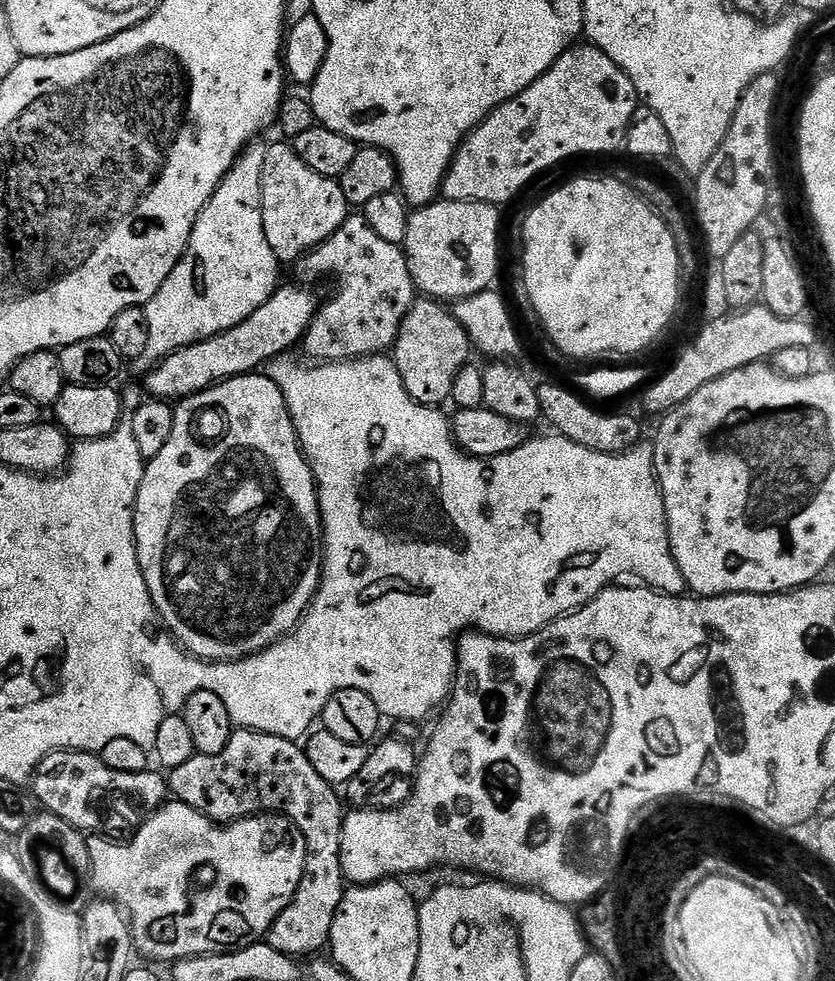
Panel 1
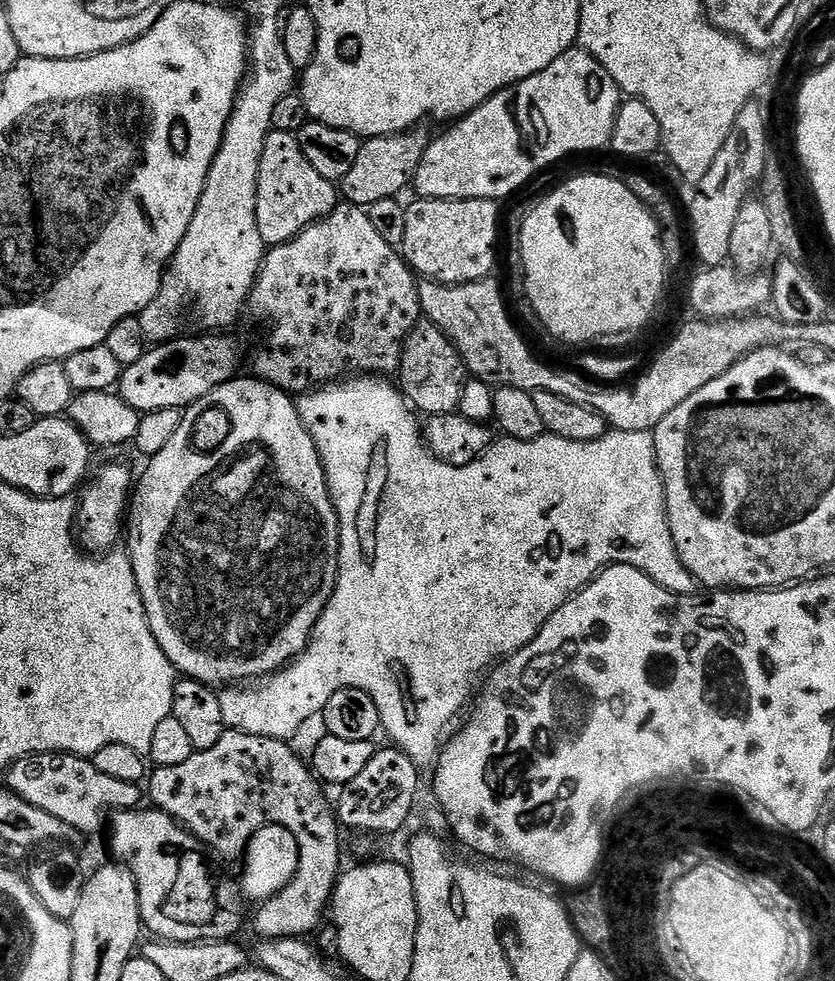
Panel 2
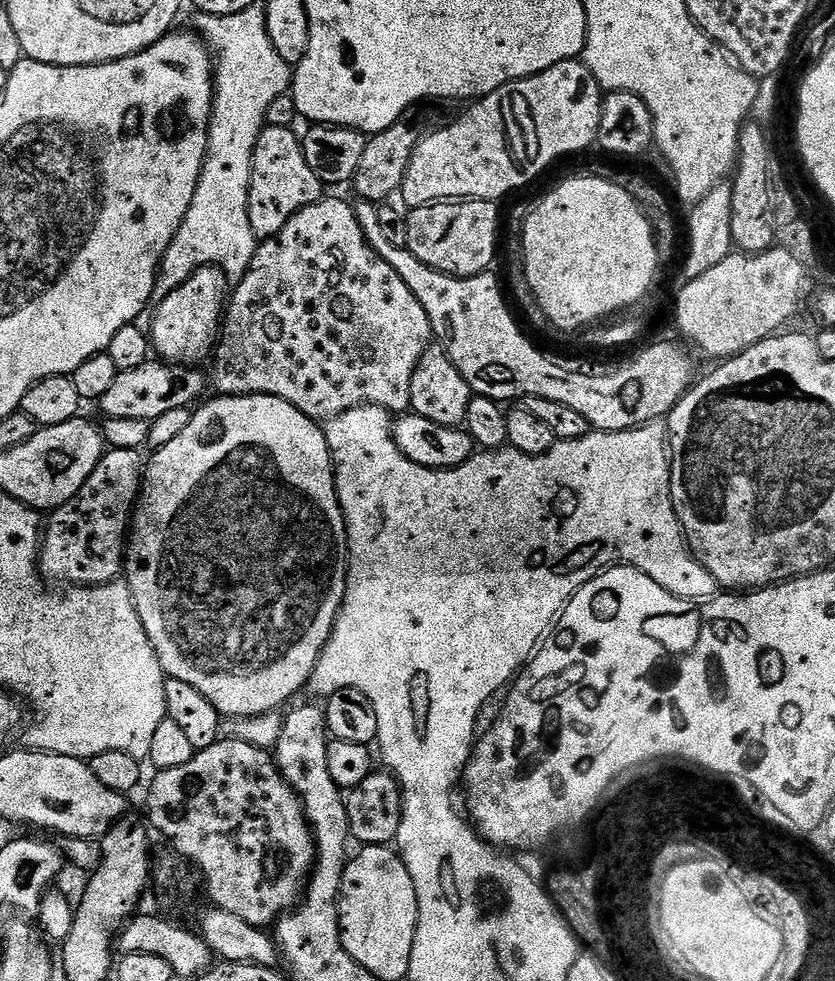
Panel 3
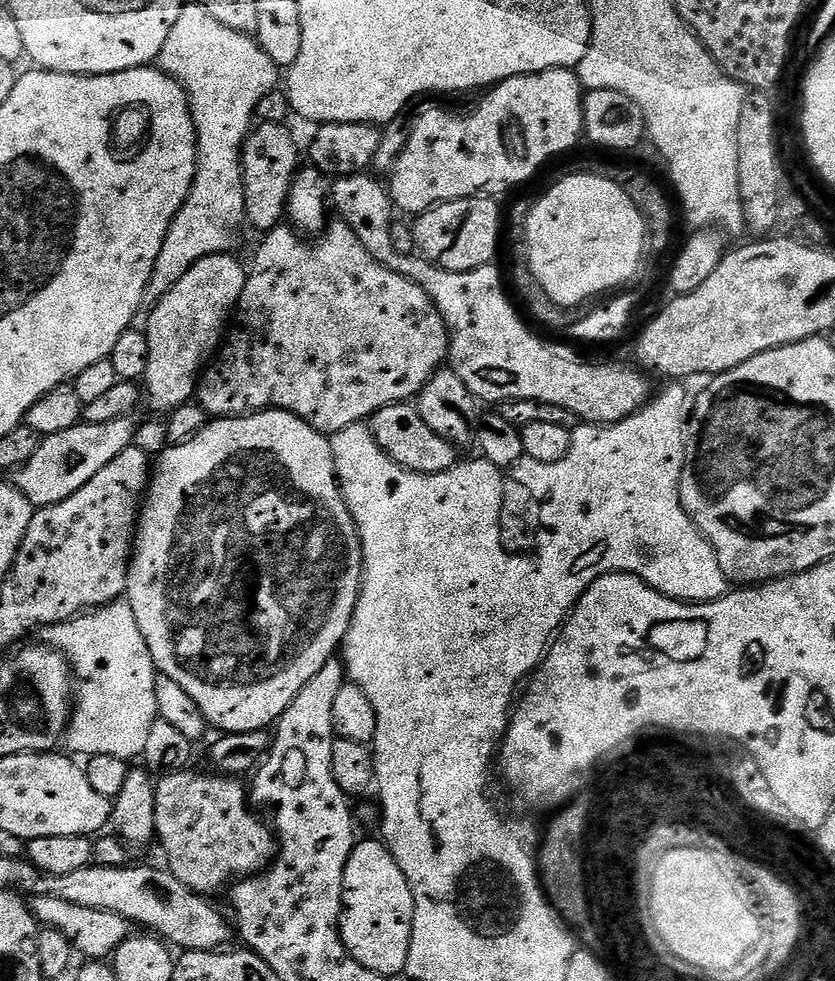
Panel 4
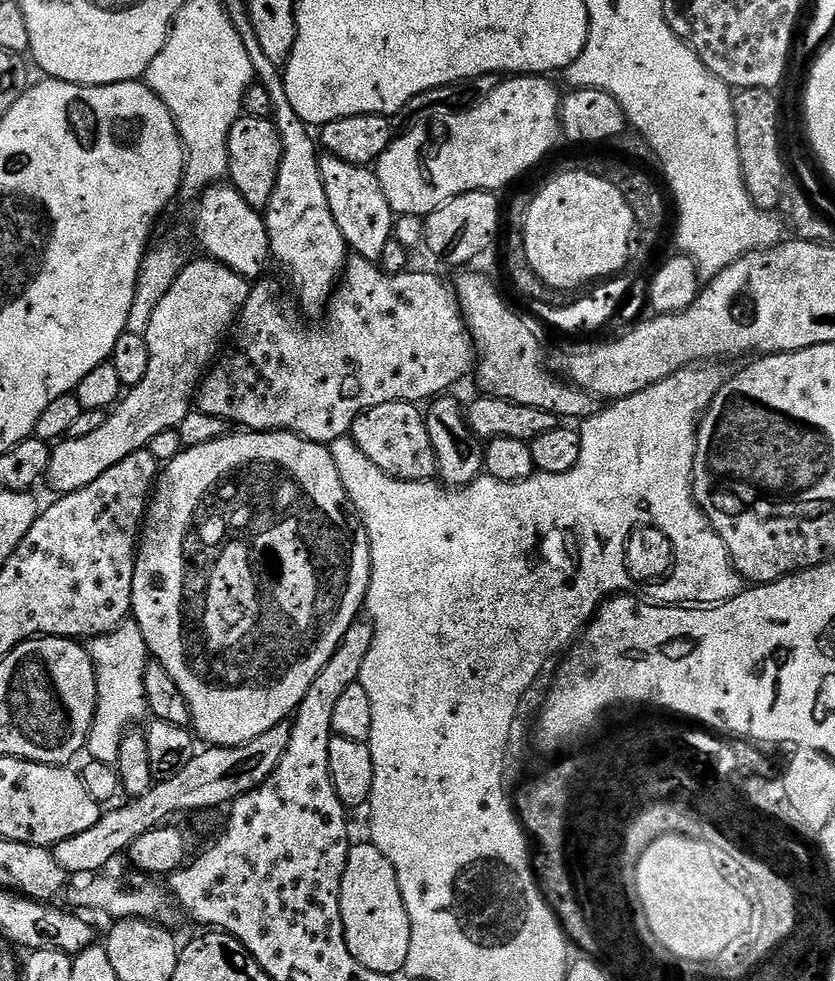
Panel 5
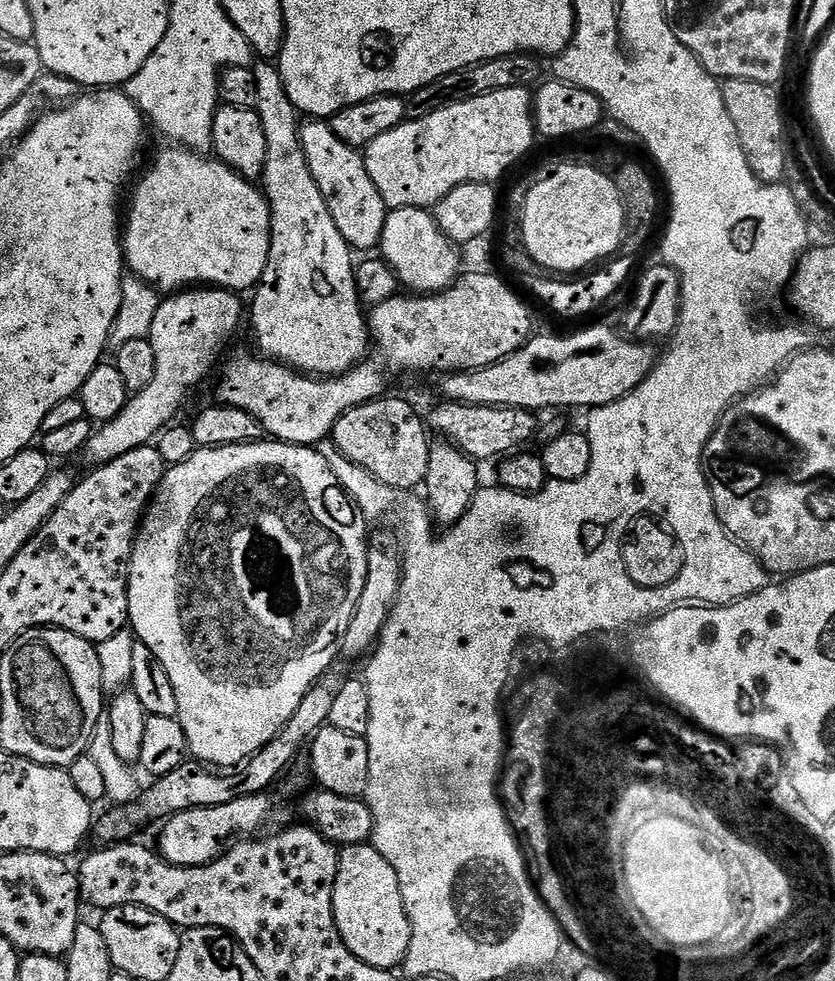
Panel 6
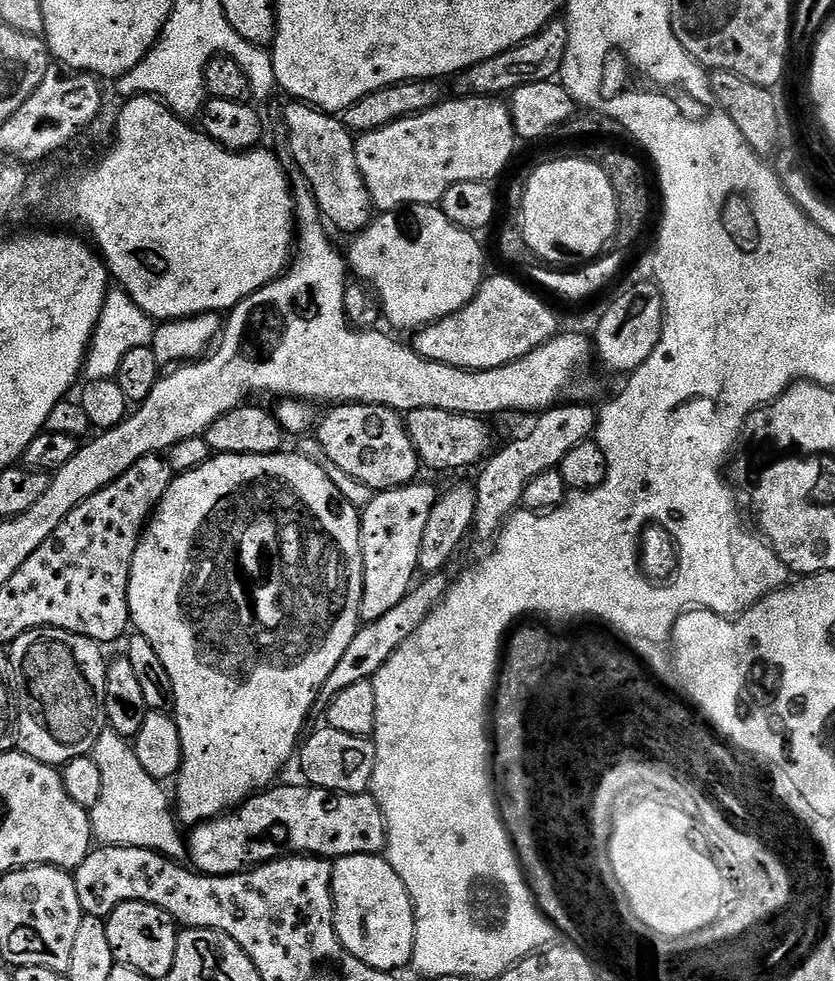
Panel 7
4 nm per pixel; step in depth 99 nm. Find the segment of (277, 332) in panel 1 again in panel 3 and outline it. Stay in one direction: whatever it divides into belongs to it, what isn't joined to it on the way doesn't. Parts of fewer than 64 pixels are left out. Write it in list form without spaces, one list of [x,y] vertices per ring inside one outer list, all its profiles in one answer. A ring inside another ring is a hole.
[[[149,362],[138,366],[138,370],[117,372],[110,390],[106,390],[106,394],[102,394],[98,401],[98,408],[101,408],[105,412],[103,415],[110,420],[142,418],[149,422],[162,418],[162,414],[167,414],[170,410],[192,408],[205,395],[203,392],[204,384],[206,388],[206,376],[205,373],[203,376],[200,370],[199,367],[187,364]]]

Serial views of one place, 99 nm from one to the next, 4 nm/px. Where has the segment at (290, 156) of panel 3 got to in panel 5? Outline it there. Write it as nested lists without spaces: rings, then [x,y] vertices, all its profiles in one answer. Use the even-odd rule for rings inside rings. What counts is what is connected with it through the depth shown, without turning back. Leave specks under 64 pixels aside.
[[[240,115],[234,122],[234,126],[228,135],[228,174],[227,179],[230,181],[231,187],[238,190],[238,194],[242,194],[242,198],[246,198],[246,202],[250,202],[250,206],[257,210],[267,208],[270,202],[270,194],[274,194],[274,182],[278,182],[278,166],[282,162],[282,138],[278,134],[275,123],[269,118],[254,118],[253,116]]]

